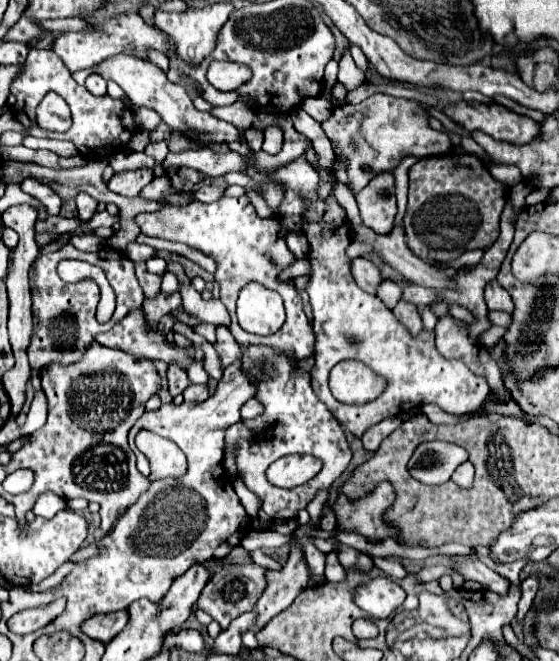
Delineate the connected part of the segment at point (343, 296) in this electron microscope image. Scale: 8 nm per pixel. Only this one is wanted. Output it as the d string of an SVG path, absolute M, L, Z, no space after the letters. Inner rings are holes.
M319 179L317 199L305 199L303 213L303 233L309 243L307 259L311 265L307 293L313 307L313 327L317 337L317 355L311 373L315 395L355 437L361 437L369 427L389 415L399 415L403 411L409 411L411 407L425 403L437 403L451 415L465 415L477 409L491 389L487 385L487 379L471 373L467 365L463 365L463 361L445 359L435 347L433 331L421 329L421 333L413 337L409 329L405 329L405 325L395 319L395 315L385 307L383 301L377 301L375 295L371 297L355 285L355 279L351 275L351 257L347 257L345 253L351 243L351 231L339 231L345 225L345 211L333 195L333 183L323 183L323 179ZM345 359L359 359L375 373L389 379L389 389L381 395L381 399L357 407L343 405L331 395L327 385L329 371Z

